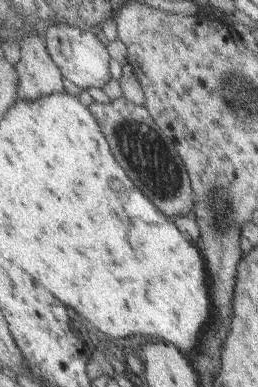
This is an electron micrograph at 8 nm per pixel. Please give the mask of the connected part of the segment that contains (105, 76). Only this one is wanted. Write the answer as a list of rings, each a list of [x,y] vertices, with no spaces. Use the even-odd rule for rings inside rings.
[[[57,23],[45,29],[46,45],[49,54],[59,66],[63,77],[70,80],[77,87],[86,89],[90,87],[103,89],[111,79],[110,57],[105,44],[99,40],[90,28],[83,25],[69,25]]]

